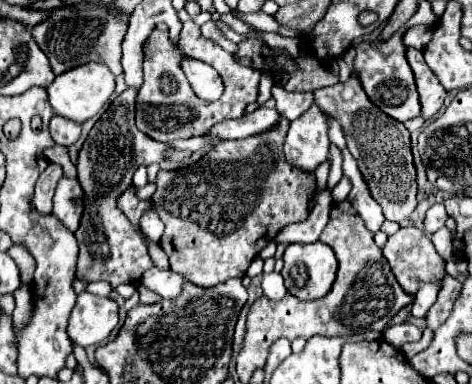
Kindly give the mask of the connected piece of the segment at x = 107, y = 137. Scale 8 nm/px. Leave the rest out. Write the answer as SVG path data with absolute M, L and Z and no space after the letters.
M127 88L109 104L109 108L91 128L89 138L83 144L77 162L77 172L79 172L77 178L85 194L85 210L83 210L81 226L75 232L75 238L79 242L79 262L75 276L83 282L105 280L111 284L111 288L117 288L119 284L139 282L143 272L153 266L143 234L117 208L117 198L121 196L121 192L125 192L125 188L133 184L135 170L141 164L149 166L153 162L165 160L165 150L169 146L173 146L175 150L197 152L207 148L209 144L213 146L219 142L219 140L209 142L209 138L205 136L177 140L173 144L171 142L161 144L151 140L135 126L135 98L137 98L137 90Z

